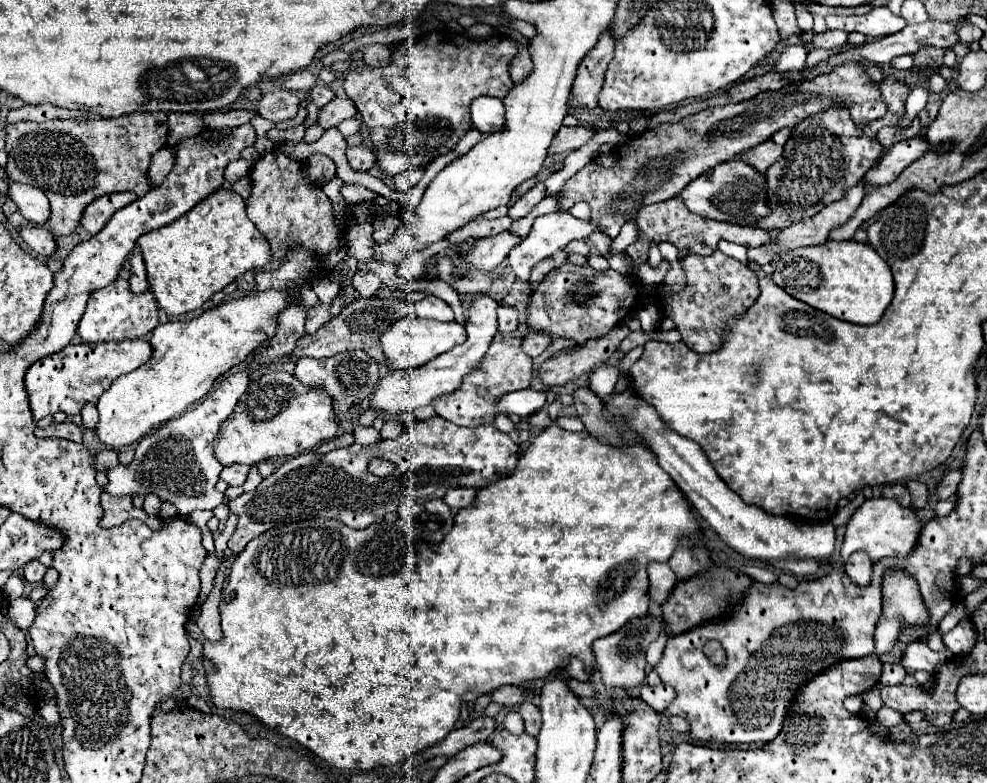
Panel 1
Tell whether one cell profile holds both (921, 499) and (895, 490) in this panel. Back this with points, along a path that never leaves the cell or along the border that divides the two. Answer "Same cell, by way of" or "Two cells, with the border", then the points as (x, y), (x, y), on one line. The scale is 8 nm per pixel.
Two cells, with the border (905, 482), (907, 489), (909, 490), (909, 493), (912, 497), (912, 507)

